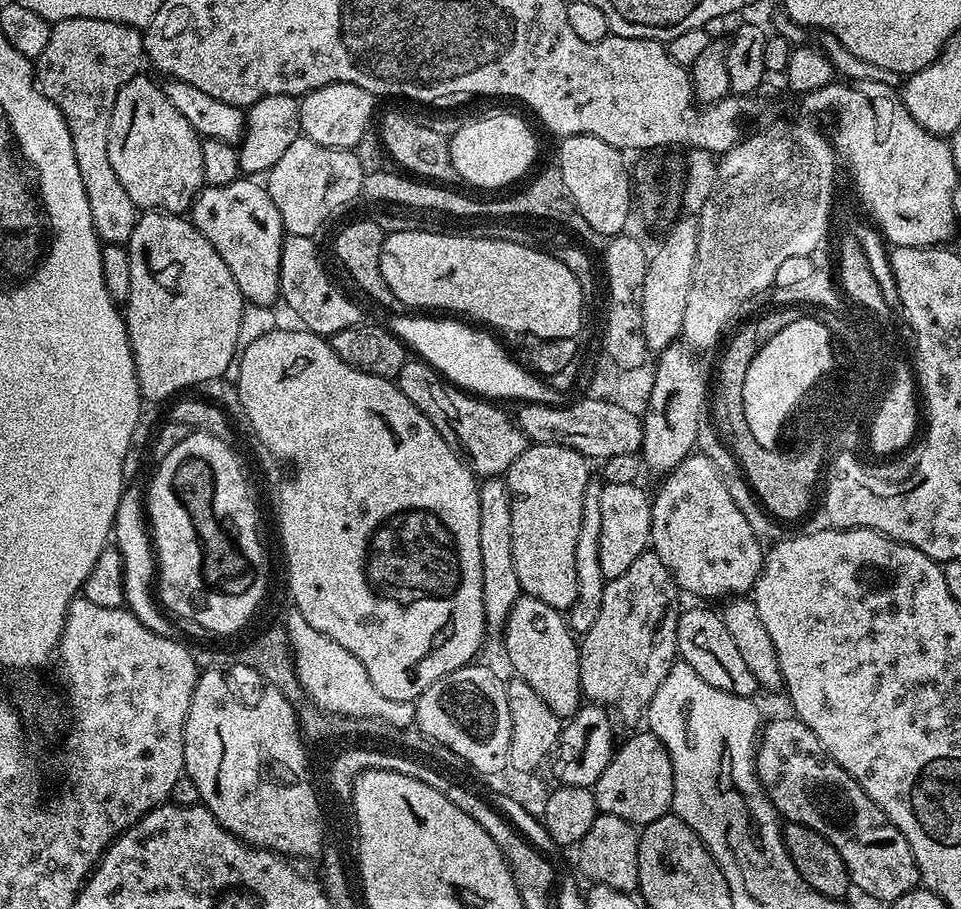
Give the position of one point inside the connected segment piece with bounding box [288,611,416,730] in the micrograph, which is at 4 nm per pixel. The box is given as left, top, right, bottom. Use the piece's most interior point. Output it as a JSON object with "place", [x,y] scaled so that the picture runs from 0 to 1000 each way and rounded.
{"place":[351,751]}

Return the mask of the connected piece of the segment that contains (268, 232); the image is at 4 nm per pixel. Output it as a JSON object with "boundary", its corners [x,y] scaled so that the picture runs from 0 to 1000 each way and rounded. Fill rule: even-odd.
{"boundary":[[[251,196],[235,205],[209,207],[198,230],[198,241],[206,254],[227,275],[231,288],[239,293],[243,310],[258,334],[283,337],[291,330],[291,289],[298,259],[289,227],[274,201]]]}

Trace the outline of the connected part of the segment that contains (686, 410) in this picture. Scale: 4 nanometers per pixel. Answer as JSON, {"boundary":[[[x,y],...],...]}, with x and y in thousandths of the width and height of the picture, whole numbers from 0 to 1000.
{"boundary":[[[701,376],[681,396],[681,422],[676,429],[674,449],[668,457],[670,484],[668,510],[671,516],[694,521],[711,506],[721,501],[726,482],[726,460],[735,450],[735,422],[733,409],[723,396],[721,384]]]}

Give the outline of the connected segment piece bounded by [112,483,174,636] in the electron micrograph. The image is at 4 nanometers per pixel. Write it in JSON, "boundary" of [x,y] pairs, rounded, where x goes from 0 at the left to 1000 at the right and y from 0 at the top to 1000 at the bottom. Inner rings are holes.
{"boundary":[[[134,531],[124,548],[123,561],[120,562],[118,595],[128,614],[128,651],[130,666],[150,689],[170,700],[179,700],[178,686],[169,678],[170,672],[163,667],[156,645],[160,642],[162,619],[160,601],[154,582],[151,565],[151,542],[149,536]],[[169,674],[169,675],[168,675]]]}

